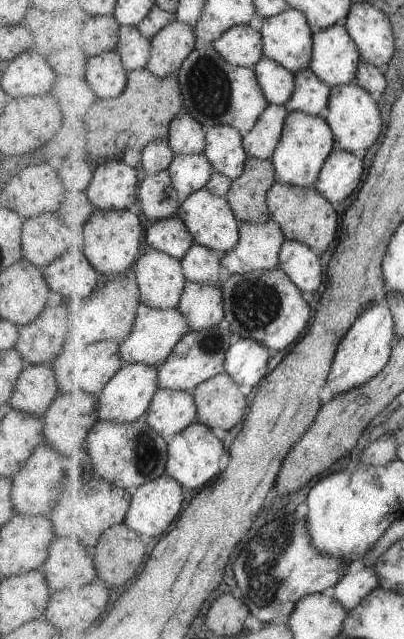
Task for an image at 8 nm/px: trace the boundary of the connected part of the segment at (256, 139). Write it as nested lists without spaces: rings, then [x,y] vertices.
[[[270,103],[259,116],[258,124],[242,136],[247,153],[256,158],[271,160],[290,112],[284,105]]]

